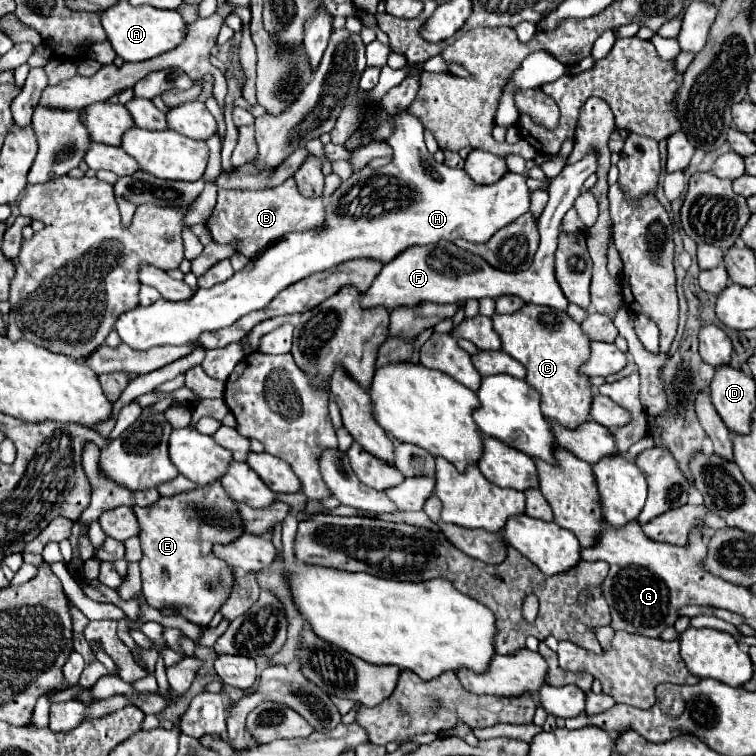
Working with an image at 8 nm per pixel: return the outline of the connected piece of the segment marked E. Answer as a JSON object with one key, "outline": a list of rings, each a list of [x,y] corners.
{"outline":[[[221,482],[207,488],[163,496],[149,508],[133,508],[141,524],[143,596],[149,606],[177,608],[193,624],[209,624],[215,612],[227,602],[235,584],[233,568],[213,554],[215,544],[231,544],[243,532],[237,502],[225,492]]]}

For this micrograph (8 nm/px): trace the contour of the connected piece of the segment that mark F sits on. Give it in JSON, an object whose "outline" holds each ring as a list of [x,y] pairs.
{"outline":[[[587,152],[579,162],[569,164],[563,168],[563,172],[551,180],[549,186],[549,202],[537,222],[541,244],[535,252],[533,264],[525,272],[499,272],[493,270],[483,258],[477,258],[475,254],[469,254],[465,250],[459,250],[453,242],[441,240],[433,246],[413,246],[413,250],[405,250],[401,258],[395,258],[395,262],[389,262],[381,268],[379,276],[373,280],[371,288],[361,298],[361,308],[377,308],[383,306],[389,312],[395,308],[415,308],[423,302],[433,304],[451,304],[451,302],[465,302],[465,300],[481,300],[481,298],[499,298],[499,296],[519,296],[525,304],[539,304],[549,306],[555,310],[567,310],[569,302],[565,294],[559,288],[559,282],[555,278],[555,250],[557,250],[557,238],[561,228],[561,218],[565,212],[573,206],[573,200],[577,194],[581,194],[583,182],[587,176],[597,172],[597,152]]]}

